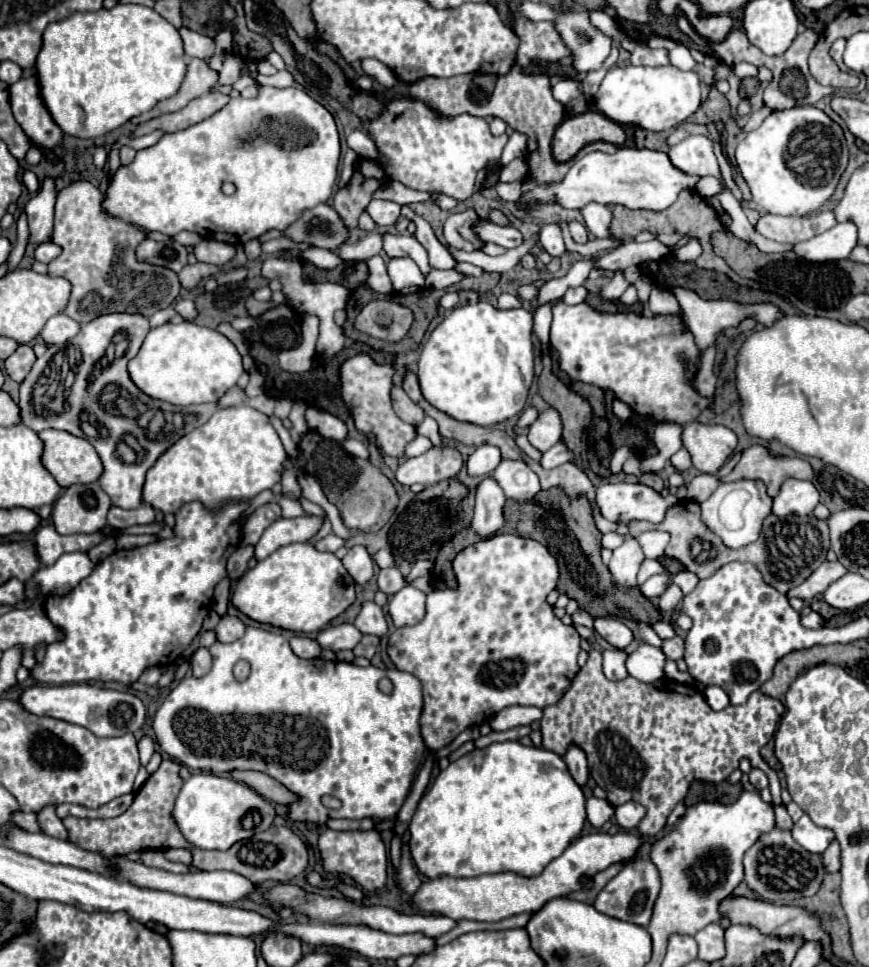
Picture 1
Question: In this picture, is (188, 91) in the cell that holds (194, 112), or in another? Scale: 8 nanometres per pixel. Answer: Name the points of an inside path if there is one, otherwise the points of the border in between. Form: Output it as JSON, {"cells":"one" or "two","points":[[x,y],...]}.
{"cells":"two","points":[[137,125],[143,124],[152,118],[157,118],[162,114],[181,110],[192,100],[214,90]]}

